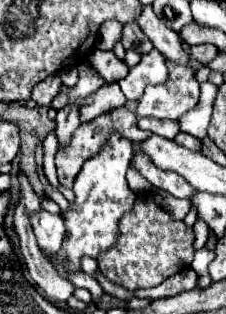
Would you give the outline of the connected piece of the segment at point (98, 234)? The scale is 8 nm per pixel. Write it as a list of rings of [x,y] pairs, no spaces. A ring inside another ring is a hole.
[[[112,134],[112,138],[108,138],[108,150],[100,150],[96,158],[88,158],[88,162],[84,162],[74,182],[76,200],[72,202],[72,210],[68,214],[62,214],[66,222],[66,238],[60,248],[60,254],[54,258],[60,276],[68,278],[68,272],[62,266],[62,256],[66,256],[70,264],[76,270],[80,270],[82,256],[98,258],[100,252],[108,250],[118,240],[118,222],[124,212],[132,210],[136,200],[136,194],[128,188],[126,182],[126,170],[130,160],[132,160],[132,144],[128,142],[128,138]]]

